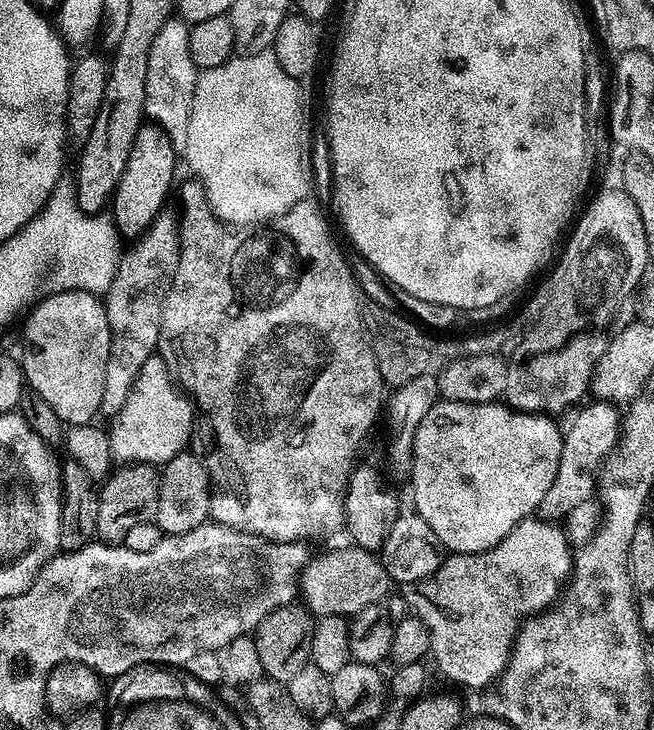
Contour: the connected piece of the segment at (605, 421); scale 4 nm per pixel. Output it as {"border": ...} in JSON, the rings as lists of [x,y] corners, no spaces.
{"border":[[[611,402],[591,403],[585,403],[579,409],[581,412],[573,418],[572,425],[566,428],[564,432],[562,458],[558,462],[558,474],[554,474],[554,482],[550,486],[550,490],[546,490],[546,498],[541,502],[538,509],[539,515],[543,519],[553,522],[559,521],[567,516],[574,506],[593,499],[598,488],[598,473],[603,469],[608,455],[620,443],[621,409]]]}

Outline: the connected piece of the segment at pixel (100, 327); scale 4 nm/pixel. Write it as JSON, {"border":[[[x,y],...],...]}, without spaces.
{"border":[[[59,290],[45,298],[41,304],[33,303],[24,324],[24,356],[22,367],[27,387],[37,392],[53,408],[54,414],[65,425],[90,424],[101,411],[104,387],[106,386],[106,364],[110,358],[112,335],[110,322],[104,309],[104,300],[92,292]]]}

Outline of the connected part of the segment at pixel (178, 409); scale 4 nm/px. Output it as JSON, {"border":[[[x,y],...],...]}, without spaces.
{"border":[[[160,355],[146,358],[146,366],[134,382],[122,410],[115,413],[112,428],[107,429],[113,461],[124,464],[154,464],[162,466],[170,458],[189,447],[188,439],[194,436],[194,404],[178,387],[168,364]]]}

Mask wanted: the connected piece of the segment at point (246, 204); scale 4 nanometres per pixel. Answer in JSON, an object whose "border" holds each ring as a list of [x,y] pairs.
{"border":[[[271,51],[255,53],[254,58],[233,58],[223,68],[209,68],[198,80],[198,91],[194,94],[192,107],[192,131],[190,133],[190,153],[192,152],[192,168],[208,193],[208,201],[214,214],[225,224],[235,222],[271,222],[275,216],[287,212],[291,205],[302,202],[309,195],[308,187],[312,184],[312,132],[308,129],[308,120],[304,117],[304,96],[300,93],[301,81],[288,76],[286,70],[278,66]]]}

